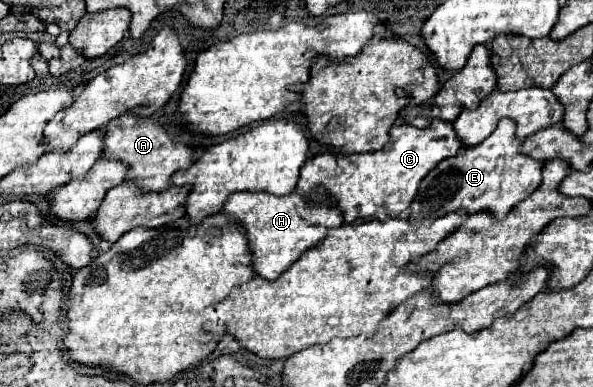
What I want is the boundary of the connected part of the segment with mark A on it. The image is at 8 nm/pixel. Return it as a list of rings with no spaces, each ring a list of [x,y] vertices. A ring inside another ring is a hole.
[[[132,114],[118,116],[104,128],[102,158],[122,162],[128,172],[126,180],[136,182],[142,192],[162,192],[170,186],[170,176],[176,170],[184,170],[194,162],[194,150],[180,142],[174,142],[162,124],[146,122],[144,118],[134,118]]]

